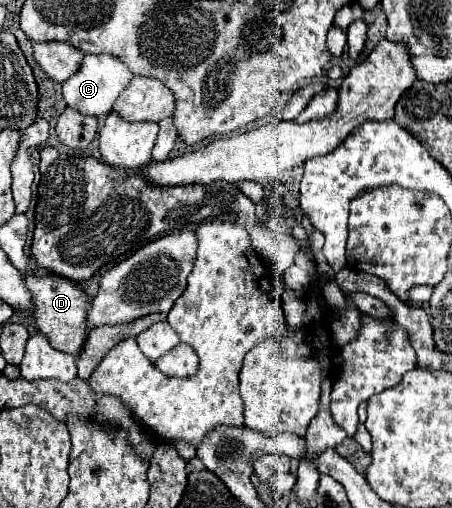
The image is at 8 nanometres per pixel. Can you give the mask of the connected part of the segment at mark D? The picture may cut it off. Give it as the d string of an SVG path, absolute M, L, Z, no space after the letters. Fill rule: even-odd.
M26 272L24 282L28 292L34 298L32 316L34 316L36 328L42 334L46 334L52 348L58 348L60 352L68 352L68 354L78 354L78 350L82 350L82 342L86 340L86 314L90 308L86 292L78 284L72 284L70 280L58 274Z

